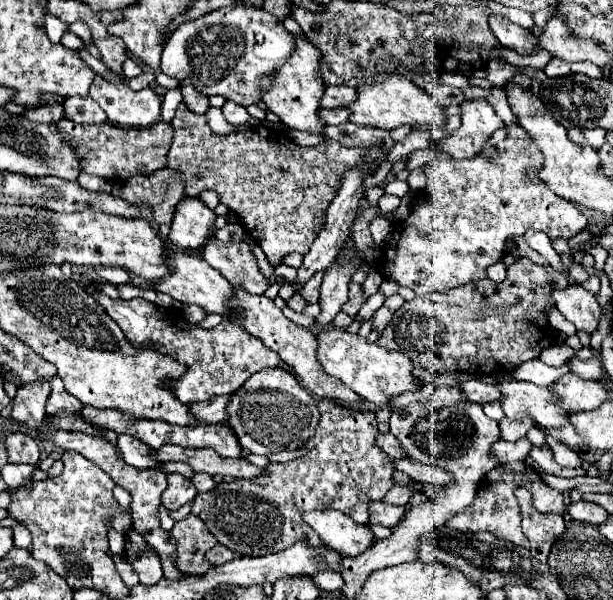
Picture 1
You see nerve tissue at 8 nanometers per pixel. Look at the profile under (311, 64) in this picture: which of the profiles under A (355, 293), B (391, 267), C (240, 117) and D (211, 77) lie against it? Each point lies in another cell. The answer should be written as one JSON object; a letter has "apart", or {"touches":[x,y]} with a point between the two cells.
{"A":"apart","B":"apart","C":"apart","D":{"touches":[279,69]}}

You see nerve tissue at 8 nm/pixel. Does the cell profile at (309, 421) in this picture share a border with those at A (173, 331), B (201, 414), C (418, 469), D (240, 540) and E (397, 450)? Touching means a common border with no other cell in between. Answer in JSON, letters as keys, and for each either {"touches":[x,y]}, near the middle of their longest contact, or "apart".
{"A":{"touches":[252,374]},"B":{"touches":[226,408]},"C":"apart","D":{"touches":[317,423]},"E":"apart"}

